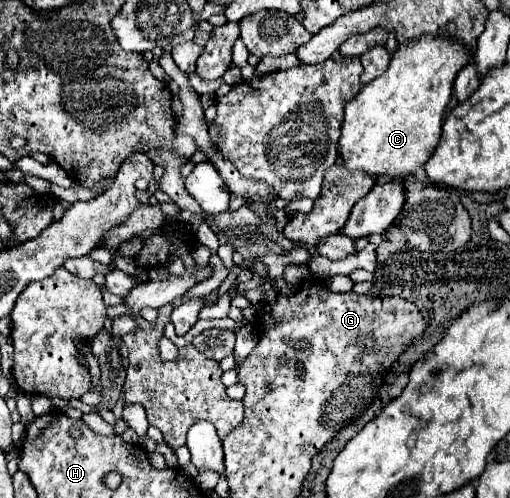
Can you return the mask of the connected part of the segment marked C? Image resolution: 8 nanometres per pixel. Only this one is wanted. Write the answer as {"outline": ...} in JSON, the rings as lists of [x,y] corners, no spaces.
{"outline":[[[422,37],[414,39],[408,45],[398,45],[398,51],[392,55],[392,63],[388,71],[374,81],[366,83],[360,93],[346,103],[342,135],[340,135],[340,157],[348,171],[362,171],[368,175],[388,175],[390,179],[406,179],[416,173],[430,155],[440,139],[442,115],[452,95],[452,83],[458,73],[468,63],[466,49],[448,37]]]}

